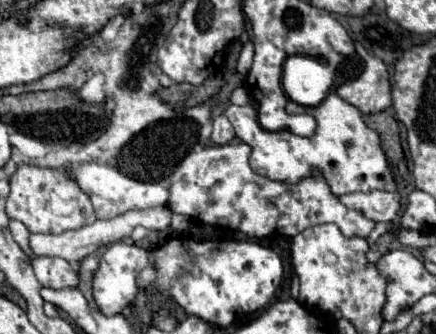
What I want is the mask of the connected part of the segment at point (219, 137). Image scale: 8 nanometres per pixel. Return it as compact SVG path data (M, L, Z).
M226 116L214 118L214 130L212 130L212 142L214 144L228 144L234 140L234 128L228 122Z

